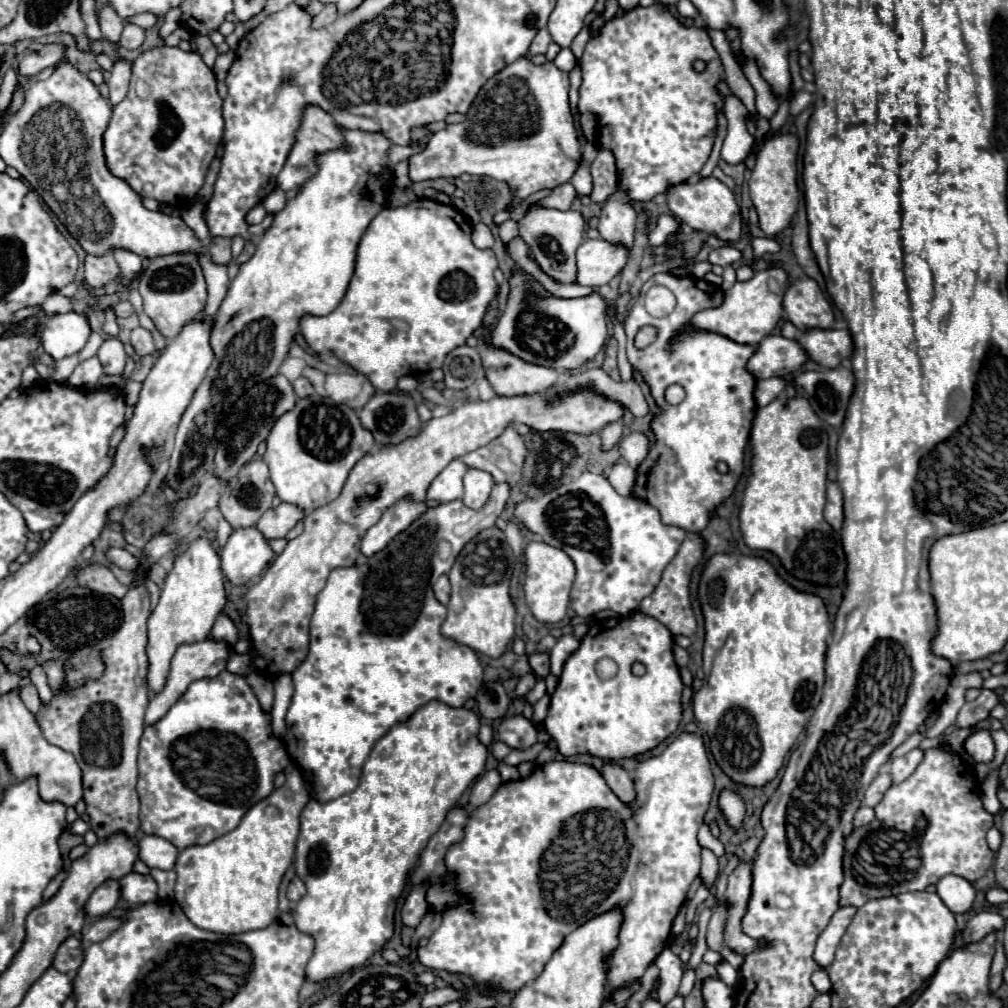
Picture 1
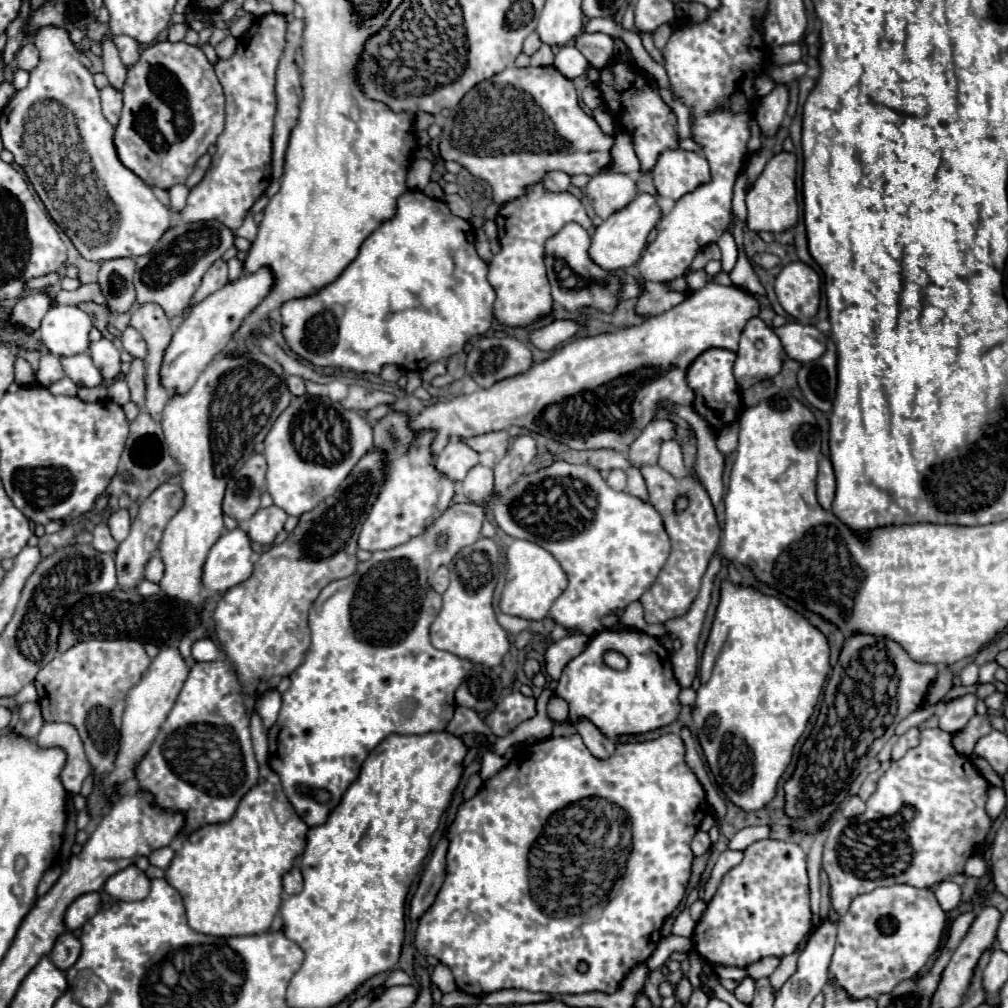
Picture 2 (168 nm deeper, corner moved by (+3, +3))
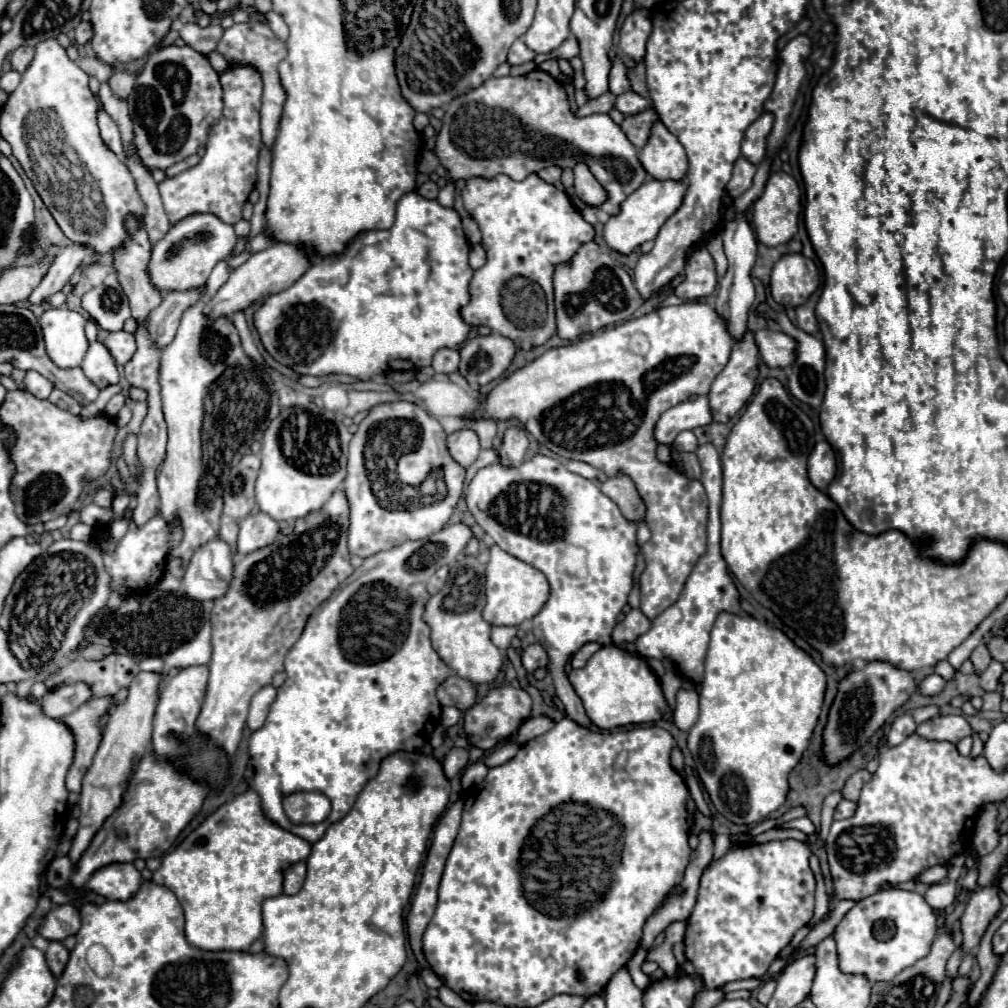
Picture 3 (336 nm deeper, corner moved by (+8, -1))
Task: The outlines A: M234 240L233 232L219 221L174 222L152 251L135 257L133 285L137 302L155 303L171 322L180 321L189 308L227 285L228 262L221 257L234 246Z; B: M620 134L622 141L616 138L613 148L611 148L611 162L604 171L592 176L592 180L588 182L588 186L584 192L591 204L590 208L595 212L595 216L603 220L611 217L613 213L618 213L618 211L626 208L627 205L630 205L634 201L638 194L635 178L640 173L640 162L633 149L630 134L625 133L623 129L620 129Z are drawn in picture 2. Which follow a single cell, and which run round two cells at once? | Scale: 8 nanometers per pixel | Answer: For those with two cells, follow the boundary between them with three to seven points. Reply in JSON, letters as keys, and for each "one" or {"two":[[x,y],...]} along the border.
{"A":{"two":[[220,258],[217,258],[203,274],[200,284],[191,296],[189,307]]},"B":{"two":[[604,171],[625,172],[634,178]]}}

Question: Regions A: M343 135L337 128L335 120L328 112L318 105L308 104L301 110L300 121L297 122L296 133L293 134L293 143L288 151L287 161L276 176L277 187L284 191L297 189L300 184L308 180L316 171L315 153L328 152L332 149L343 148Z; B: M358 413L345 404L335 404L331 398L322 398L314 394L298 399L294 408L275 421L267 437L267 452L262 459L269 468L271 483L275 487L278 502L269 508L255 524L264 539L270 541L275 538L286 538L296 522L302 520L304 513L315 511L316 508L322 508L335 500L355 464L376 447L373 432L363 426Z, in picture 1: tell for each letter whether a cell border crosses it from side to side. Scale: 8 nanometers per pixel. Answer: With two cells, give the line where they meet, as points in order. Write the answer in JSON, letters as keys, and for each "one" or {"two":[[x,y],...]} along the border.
{"A":"one","B":{"two":[[278,502],[292,503],[304,512]]}}

